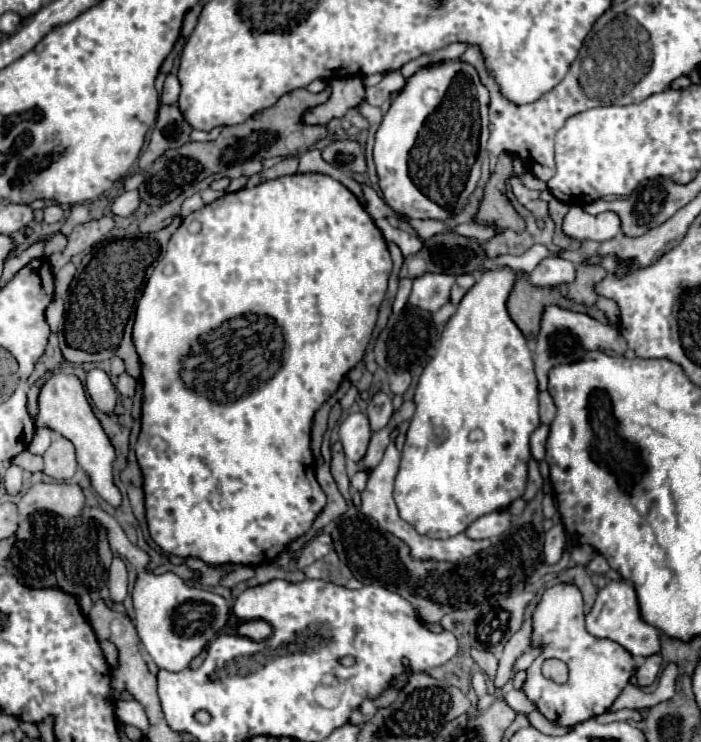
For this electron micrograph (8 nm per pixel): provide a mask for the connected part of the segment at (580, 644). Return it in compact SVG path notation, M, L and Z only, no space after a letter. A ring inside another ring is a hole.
M558 584L544 592L534 612L532 642L542 642L544 652L528 668L524 692L548 720L560 726L574 726L608 712L634 672L634 658L630 656L630 652L626 652L620 644L614 644L612 640L600 640L588 634L584 626L582 594L574 584ZM548 658L566 662L570 674L564 684L556 684L542 676L542 662Z

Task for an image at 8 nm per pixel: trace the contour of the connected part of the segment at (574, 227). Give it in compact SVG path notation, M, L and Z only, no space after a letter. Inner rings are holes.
M572 206L564 218L564 232L576 240L612 240L620 232L620 218L614 212L590 216L580 206Z

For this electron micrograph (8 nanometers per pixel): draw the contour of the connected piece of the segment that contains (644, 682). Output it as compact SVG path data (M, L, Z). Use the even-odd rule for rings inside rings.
M660 654L648 656L648 658L644 660L644 664L638 668L638 674L636 674L638 686L650 686L650 684L658 678L660 668L662 668L662 656L660 656Z

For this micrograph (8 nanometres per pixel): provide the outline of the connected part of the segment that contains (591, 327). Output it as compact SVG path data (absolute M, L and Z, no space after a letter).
M546 306L546 312L542 312L542 324L540 332L536 336L536 378L540 384L540 390L546 390L548 386L548 372L558 366L558 364L572 364L582 360L582 356L590 350L606 350L606 352L616 352L624 354L626 352L626 342L620 336L620 332L612 326L606 326L588 314L572 312L560 306Z

